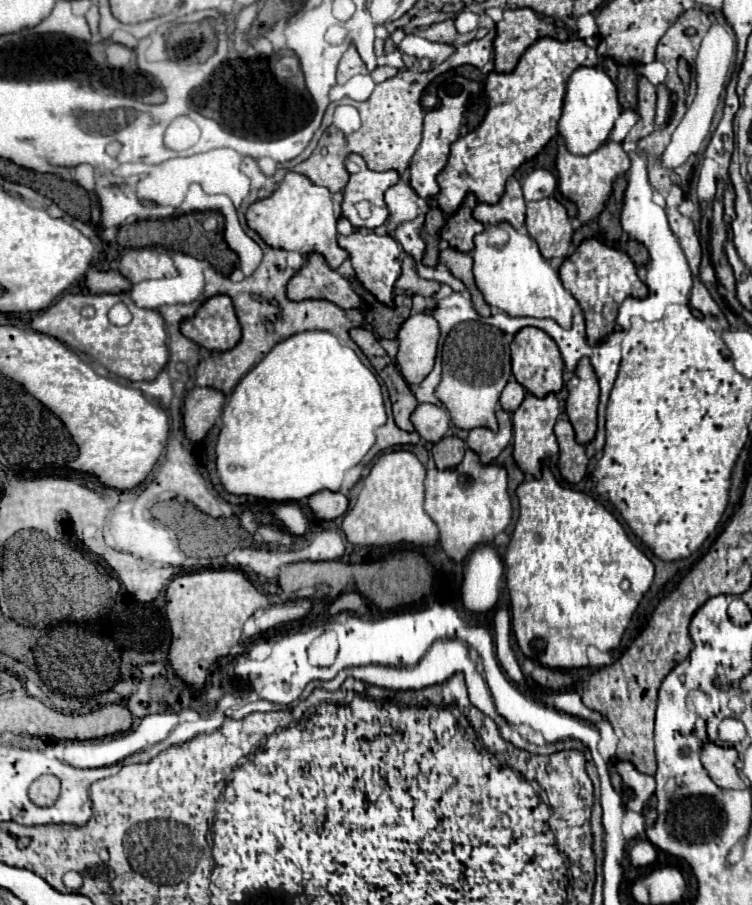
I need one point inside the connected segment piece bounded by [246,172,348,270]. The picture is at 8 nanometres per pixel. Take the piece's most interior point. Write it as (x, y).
(299, 216)

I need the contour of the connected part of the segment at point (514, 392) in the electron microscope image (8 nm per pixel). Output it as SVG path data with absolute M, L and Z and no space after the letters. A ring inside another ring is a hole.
M510 380L500 396L500 406L506 410L506 412L514 412L522 400L526 398L526 390L516 382L516 380Z

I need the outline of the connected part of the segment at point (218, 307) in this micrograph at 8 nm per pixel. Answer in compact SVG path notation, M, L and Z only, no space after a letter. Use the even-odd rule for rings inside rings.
M214 296L206 300L194 318L182 324L188 340L212 352L226 352L240 342L240 324L228 296Z

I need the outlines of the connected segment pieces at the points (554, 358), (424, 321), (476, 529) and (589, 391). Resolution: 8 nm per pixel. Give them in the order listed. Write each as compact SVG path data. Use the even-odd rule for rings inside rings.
M522 328L516 336L514 342L510 344L512 350L512 372L514 378L534 396L544 398L550 392L558 394L564 388L564 380L562 380L562 370L564 370L564 362L562 356L558 352L556 342L542 330L538 328Z
M412 314L398 332L398 356L396 362L402 368L402 376L408 384L420 384L428 372L434 368L436 350L438 350L438 338L440 338L440 326L430 314Z
M468 450L456 468L428 470L424 510L440 530L440 544L444 552L454 562L462 562L474 548L492 544L494 536L504 532L504 528L510 524L512 508L506 492L506 470L496 464L484 466L480 458Z
M582 358L576 366L574 376L566 384L568 400L566 414L574 426L576 440L584 446L596 436L596 408L598 408L598 378L588 358Z

